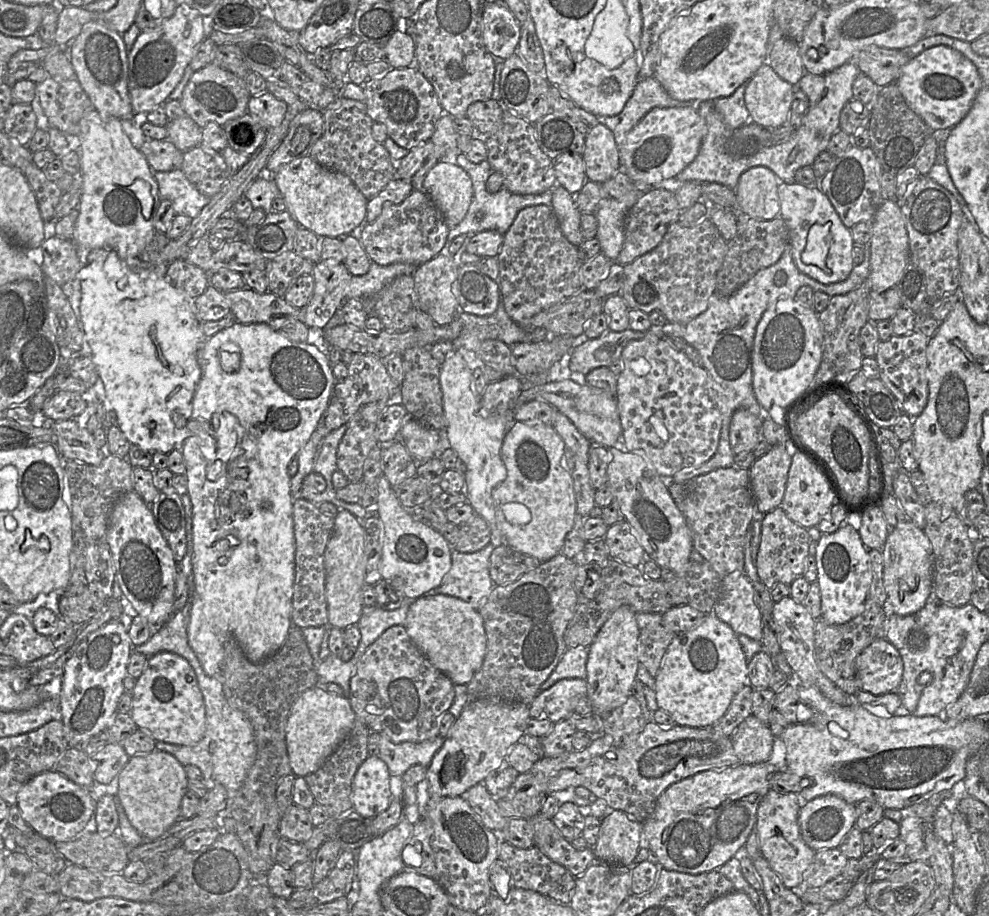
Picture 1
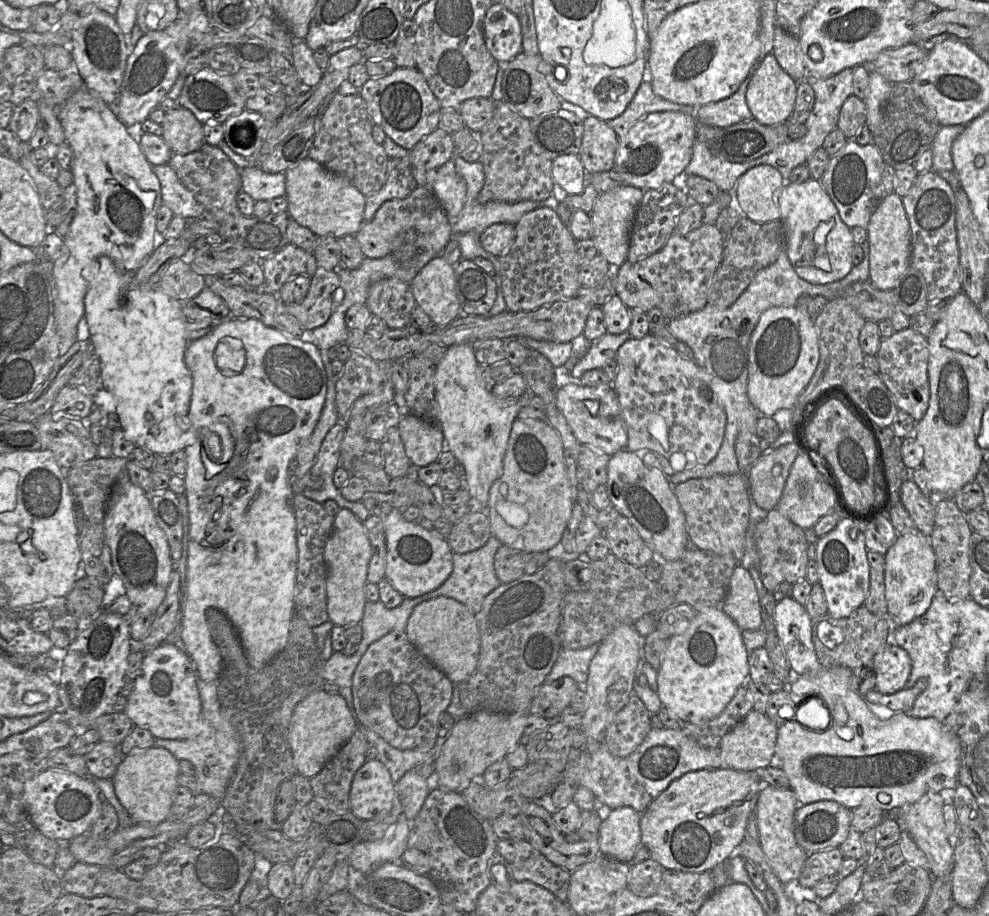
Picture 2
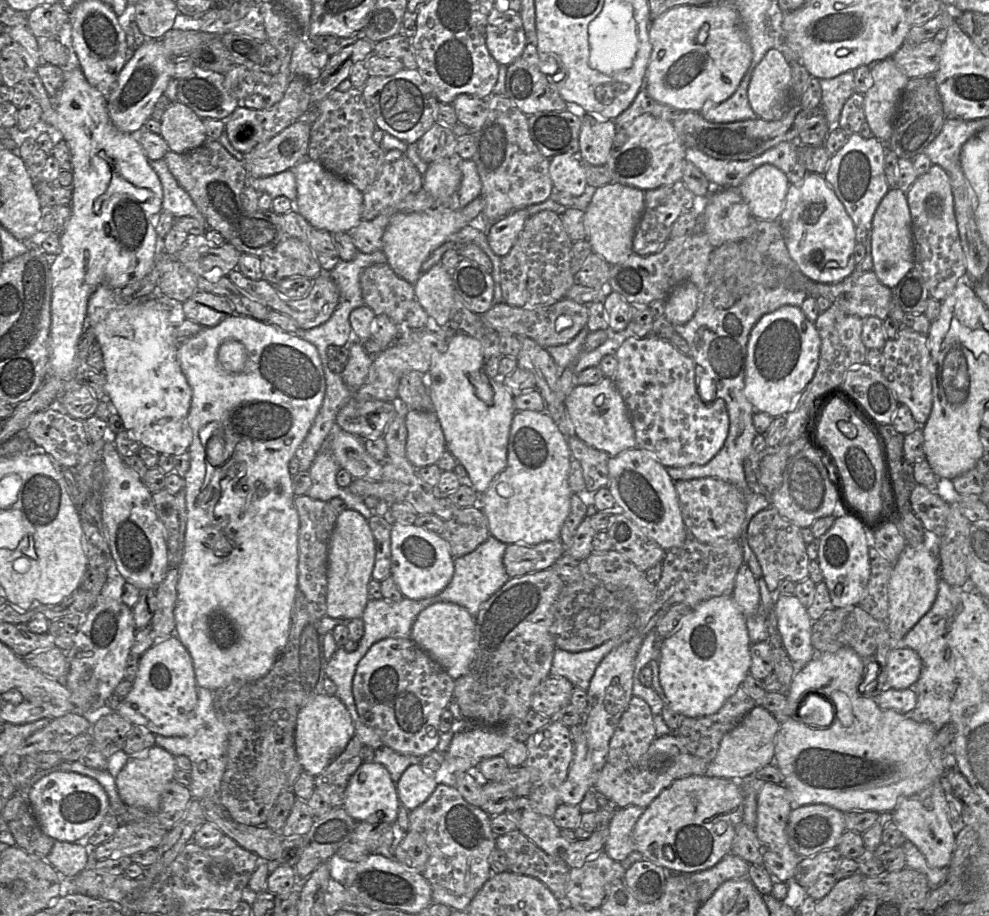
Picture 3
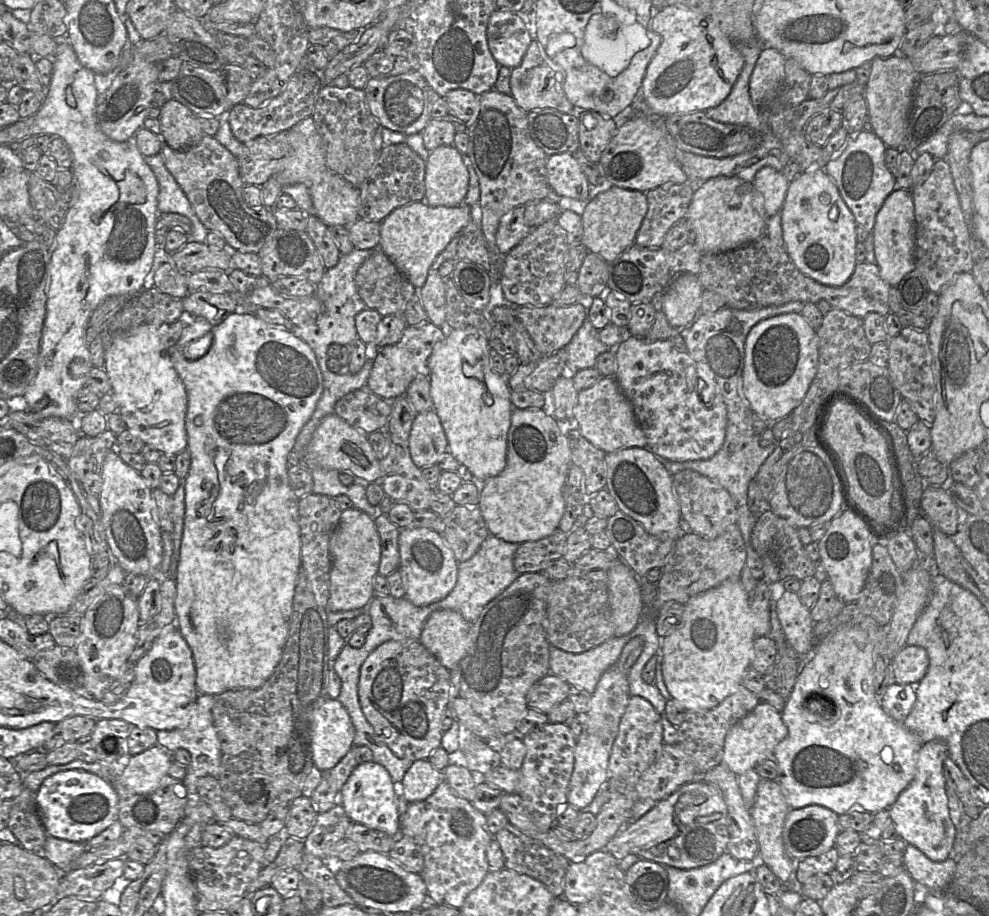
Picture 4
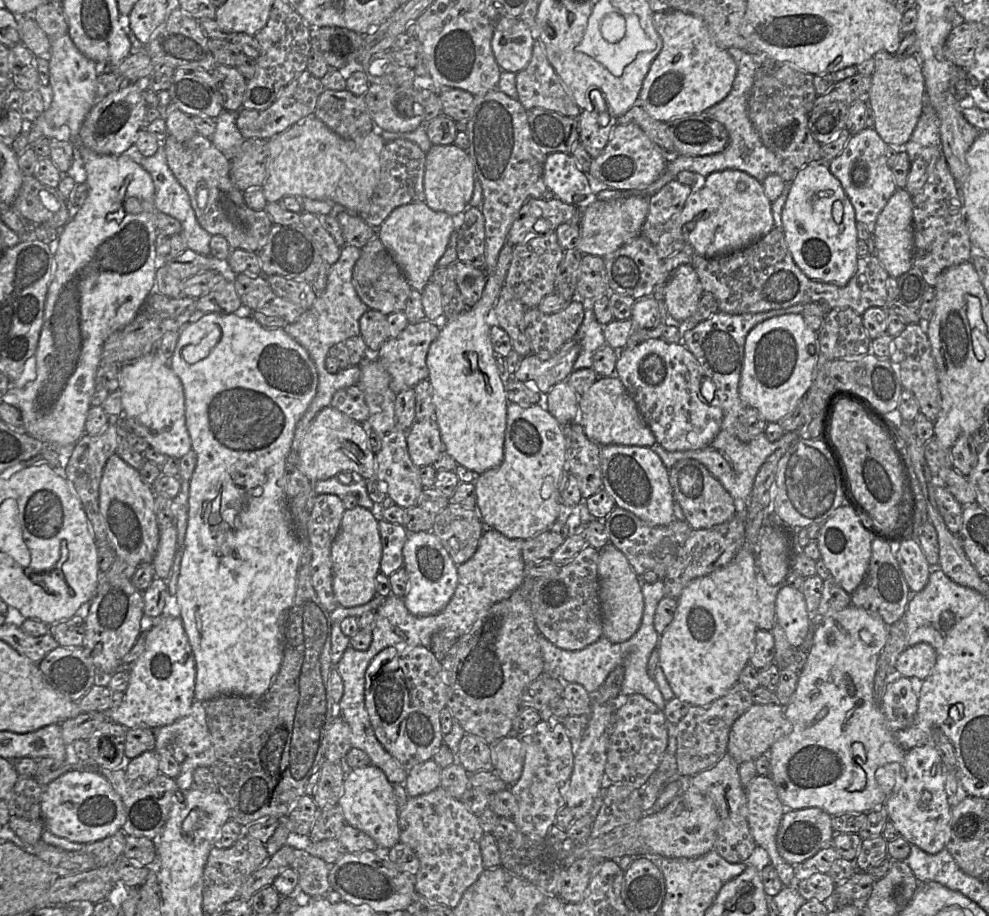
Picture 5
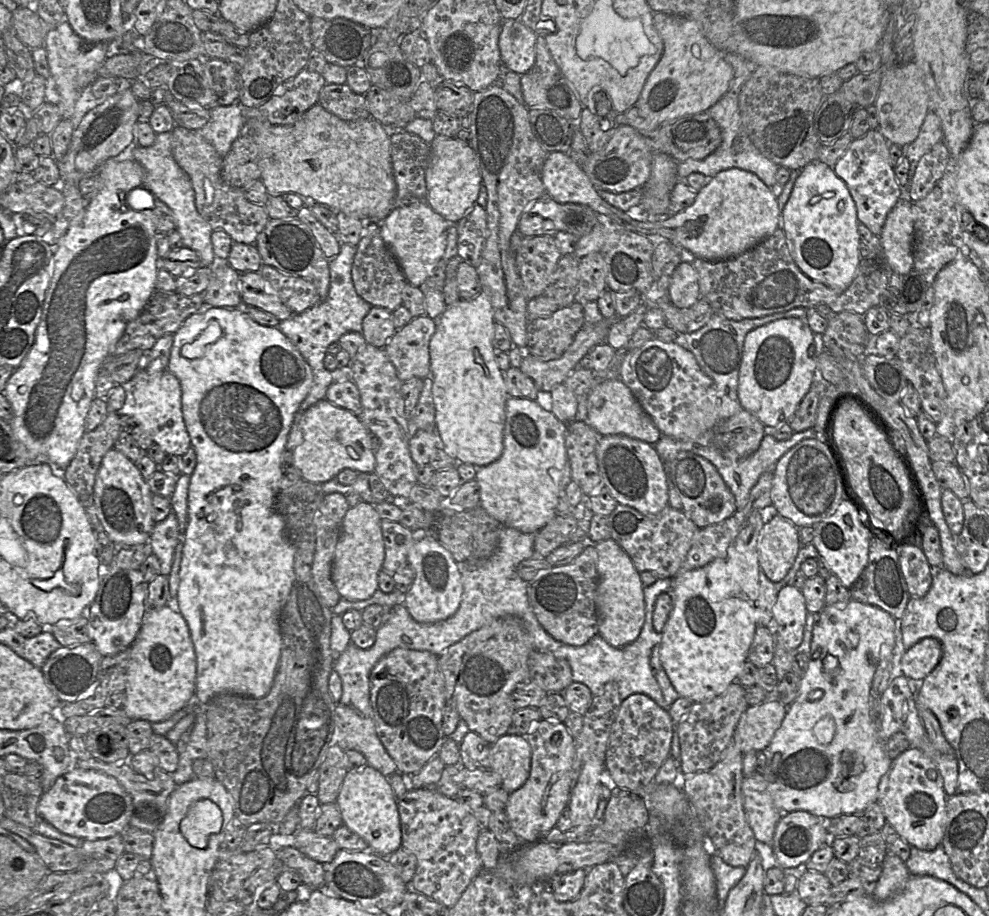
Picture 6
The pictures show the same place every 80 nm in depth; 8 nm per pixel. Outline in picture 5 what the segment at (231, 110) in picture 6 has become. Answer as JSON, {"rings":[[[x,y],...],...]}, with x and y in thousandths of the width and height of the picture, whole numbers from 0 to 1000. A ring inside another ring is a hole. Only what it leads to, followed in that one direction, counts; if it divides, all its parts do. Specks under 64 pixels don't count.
{"rings":[[[226,119],[218,129],[218,140],[213,148],[216,158],[235,174],[242,165],[247,151],[239,136],[239,123]]]}

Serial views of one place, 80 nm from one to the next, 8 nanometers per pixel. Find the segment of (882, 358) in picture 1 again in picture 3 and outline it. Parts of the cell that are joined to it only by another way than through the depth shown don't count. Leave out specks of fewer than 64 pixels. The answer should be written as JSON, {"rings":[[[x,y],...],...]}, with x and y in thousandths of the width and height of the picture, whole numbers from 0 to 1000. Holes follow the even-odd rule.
{"rings":[[[911,356],[904,369],[896,371],[892,385],[895,396],[891,406],[898,416],[907,438],[909,441],[918,443],[924,459],[929,464],[934,464],[940,454],[943,442],[941,388],[937,366]]]}

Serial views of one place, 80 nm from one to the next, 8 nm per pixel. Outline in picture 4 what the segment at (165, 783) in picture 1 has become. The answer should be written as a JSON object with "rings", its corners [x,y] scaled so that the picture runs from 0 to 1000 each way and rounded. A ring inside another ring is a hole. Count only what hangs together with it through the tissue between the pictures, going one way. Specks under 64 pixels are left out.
{"rings":[[[161,813],[132,825],[121,847],[121,855],[137,867],[156,865],[163,850],[170,846],[175,825]]]}

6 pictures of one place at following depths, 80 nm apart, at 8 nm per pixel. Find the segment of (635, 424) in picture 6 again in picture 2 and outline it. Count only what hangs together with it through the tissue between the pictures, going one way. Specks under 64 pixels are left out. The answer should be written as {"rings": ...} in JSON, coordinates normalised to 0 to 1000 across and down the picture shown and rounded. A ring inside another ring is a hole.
{"rings":[[[579,416],[570,422],[564,424],[562,434],[565,447],[586,485],[595,486],[617,499],[623,493],[633,490],[635,484],[634,467],[619,418],[597,422]]]}

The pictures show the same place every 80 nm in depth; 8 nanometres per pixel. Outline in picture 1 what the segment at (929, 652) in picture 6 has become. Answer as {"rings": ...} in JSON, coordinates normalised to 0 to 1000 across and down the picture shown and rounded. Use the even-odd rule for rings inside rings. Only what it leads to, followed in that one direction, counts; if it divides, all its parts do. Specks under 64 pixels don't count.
{"rings":[[[895,697],[874,709],[865,721],[871,753],[883,759],[905,755],[913,738],[913,722],[908,710]]]}

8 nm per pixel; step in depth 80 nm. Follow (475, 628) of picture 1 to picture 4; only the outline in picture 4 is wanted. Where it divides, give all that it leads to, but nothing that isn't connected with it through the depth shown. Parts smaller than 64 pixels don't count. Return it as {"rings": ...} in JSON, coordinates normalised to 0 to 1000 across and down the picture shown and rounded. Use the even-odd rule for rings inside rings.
{"rings":[[[458,666],[435,670],[424,701],[454,733],[472,714],[476,681]]]}

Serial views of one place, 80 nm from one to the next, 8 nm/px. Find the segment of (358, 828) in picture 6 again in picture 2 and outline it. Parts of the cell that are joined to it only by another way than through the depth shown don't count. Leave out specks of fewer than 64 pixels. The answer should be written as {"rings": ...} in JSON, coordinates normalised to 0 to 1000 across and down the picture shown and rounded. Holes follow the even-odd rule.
{"rings":[[[382,829],[371,830],[359,844],[354,862],[354,885],[366,896],[394,886],[401,877],[399,855]]]}

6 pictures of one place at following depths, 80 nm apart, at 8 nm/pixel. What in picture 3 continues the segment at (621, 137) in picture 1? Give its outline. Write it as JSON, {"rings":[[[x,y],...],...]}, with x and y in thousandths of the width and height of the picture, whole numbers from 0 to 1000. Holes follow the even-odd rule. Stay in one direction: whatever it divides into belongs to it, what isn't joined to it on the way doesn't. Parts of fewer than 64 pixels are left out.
{"rings":[[[650,95],[645,100],[638,115],[621,130],[621,132],[625,140],[629,140],[633,139],[642,129],[650,124],[657,124],[668,130],[680,132],[683,128],[690,122],[693,121],[664,111],[656,105],[653,96]]]}

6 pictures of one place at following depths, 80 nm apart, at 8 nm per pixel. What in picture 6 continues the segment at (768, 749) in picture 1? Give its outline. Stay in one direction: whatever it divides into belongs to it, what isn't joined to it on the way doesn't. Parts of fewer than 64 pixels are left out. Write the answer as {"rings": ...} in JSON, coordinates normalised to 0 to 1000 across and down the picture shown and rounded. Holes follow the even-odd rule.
{"rings":[[[785,762],[756,772],[750,779],[740,807],[751,824],[777,817],[793,786],[796,773]]]}

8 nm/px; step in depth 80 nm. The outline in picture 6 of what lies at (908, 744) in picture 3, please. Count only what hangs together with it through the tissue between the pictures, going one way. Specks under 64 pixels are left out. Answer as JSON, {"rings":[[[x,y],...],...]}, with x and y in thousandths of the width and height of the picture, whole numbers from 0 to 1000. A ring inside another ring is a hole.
{"rings":[[[858,655],[854,659],[834,662],[827,671],[827,677],[823,682],[820,707],[818,713],[818,727],[809,742],[808,754],[803,766],[797,771],[793,786],[789,795],[785,798],[779,813],[775,818],[776,834],[771,847],[777,855],[777,864],[782,872],[784,881],[790,888],[799,888],[802,885],[815,885],[832,895],[839,895],[852,889],[870,890],[878,879],[887,876],[888,857],[891,848],[899,841],[902,830],[898,826],[894,818],[894,808],[889,805],[889,798],[883,790],[880,783],[880,752],[881,746],[890,719],[895,716],[903,715],[905,705],[906,677],[896,667],[878,659],[865,655]],[[824,753],[831,753],[832,760],[827,764],[820,764],[818,759]],[[834,782],[840,782],[844,787],[844,802],[842,808],[836,812],[827,810],[823,794],[828,786]]]}

